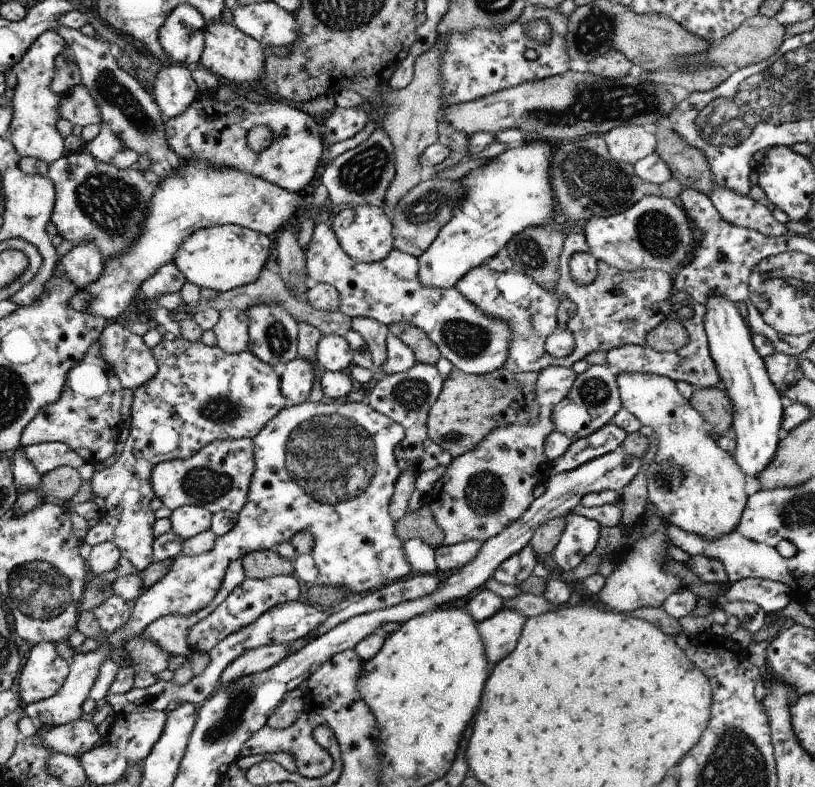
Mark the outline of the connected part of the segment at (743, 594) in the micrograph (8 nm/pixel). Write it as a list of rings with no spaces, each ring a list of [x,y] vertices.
[[[752,577],[733,583],[726,593],[726,597],[729,601],[750,601],[760,605],[767,613],[776,613],[788,606],[788,603],[791,600],[789,594],[790,588],[783,582]]]

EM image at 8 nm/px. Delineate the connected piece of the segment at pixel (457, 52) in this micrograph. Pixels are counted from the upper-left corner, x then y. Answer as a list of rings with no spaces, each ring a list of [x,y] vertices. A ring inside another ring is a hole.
[[[528,4],[524,13],[514,23],[496,29],[477,27],[463,35],[452,33],[445,40],[447,50],[441,63],[443,76],[442,108],[452,103],[465,103],[489,94],[504,90],[524,81],[540,80],[549,76],[561,75],[570,70],[569,54],[567,53],[568,19],[556,9],[546,9]],[[541,20],[547,22],[554,31],[549,41],[539,43],[528,33],[524,24]],[[532,48],[538,53],[534,61],[527,60],[524,52]]]

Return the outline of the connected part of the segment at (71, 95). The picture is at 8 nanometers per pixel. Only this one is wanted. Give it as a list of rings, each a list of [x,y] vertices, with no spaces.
[[[83,82],[71,87],[62,95],[60,105],[61,118],[73,125],[88,126],[101,123],[101,112],[94,97],[87,91]]]

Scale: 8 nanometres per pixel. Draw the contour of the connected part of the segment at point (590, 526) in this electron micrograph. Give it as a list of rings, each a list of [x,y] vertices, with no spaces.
[[[574,513],[565,518],[566,530],[551,556],[562,570],[574,570],[596,548],[601,526],[596,520]]]

